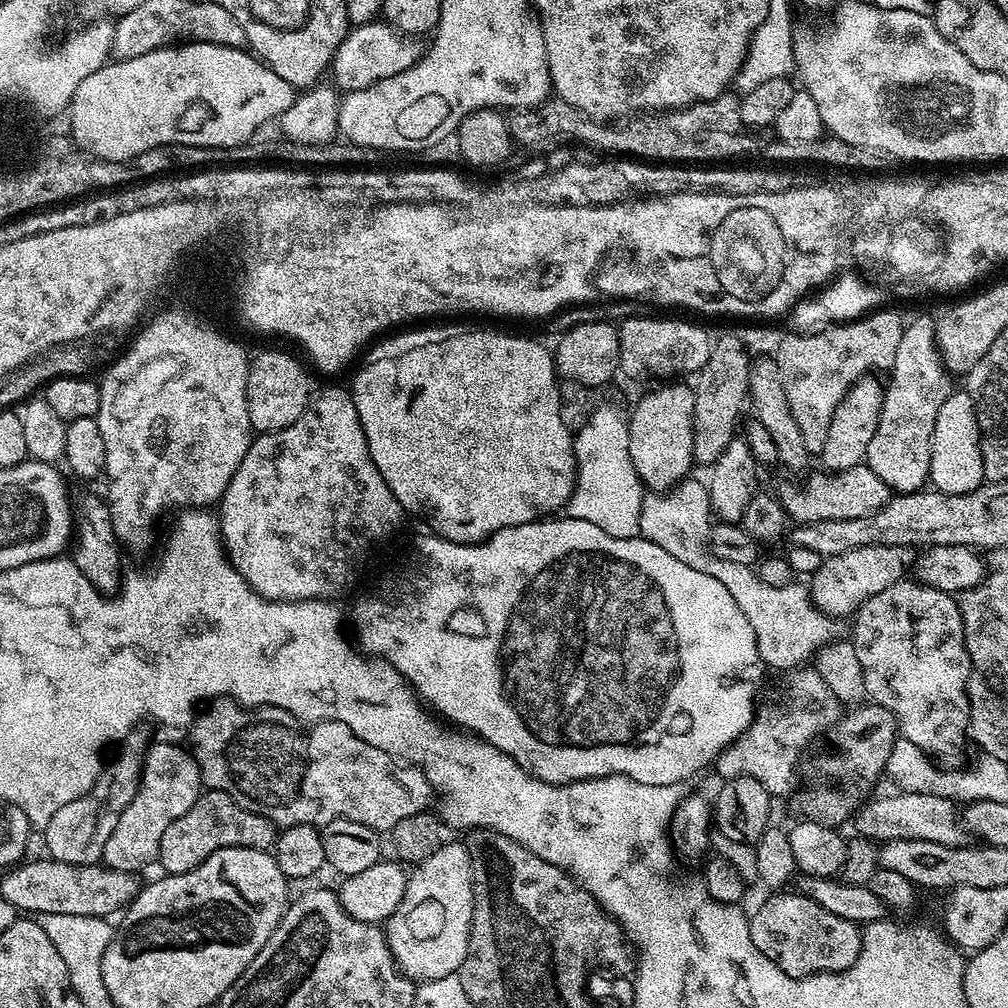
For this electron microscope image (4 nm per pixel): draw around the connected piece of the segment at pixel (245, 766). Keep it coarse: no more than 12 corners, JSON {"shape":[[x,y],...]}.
{"shape":[[217,698],[203,787],[280,830],[388,834],[434,789],[337,720]]}

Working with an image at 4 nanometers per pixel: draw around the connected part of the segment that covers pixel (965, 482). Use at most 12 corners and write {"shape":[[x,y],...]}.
{"shape":[[953,390],[934,422],[930,484],[966,494],[985,483],[980,423]]}

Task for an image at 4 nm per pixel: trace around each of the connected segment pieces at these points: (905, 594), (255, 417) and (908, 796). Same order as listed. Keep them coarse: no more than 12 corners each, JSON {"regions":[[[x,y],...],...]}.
{"regions":[[[912,578],[854,613],[864,691],[929,758],[969,743],[957,597]],[[288,352],[251,357],[246,402],[257,433],[308,405],[308,376]],[[933,792],[880,796],[855,813],[873,842],[970,840],[957,805]]]}

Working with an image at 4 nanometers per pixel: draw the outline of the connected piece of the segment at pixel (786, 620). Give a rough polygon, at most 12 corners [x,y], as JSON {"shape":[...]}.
{"shape":[[708,489],[645,495],[640,536],[718,578],[769,669],[807,665],[837,621],[803,583],[714,555]]}

